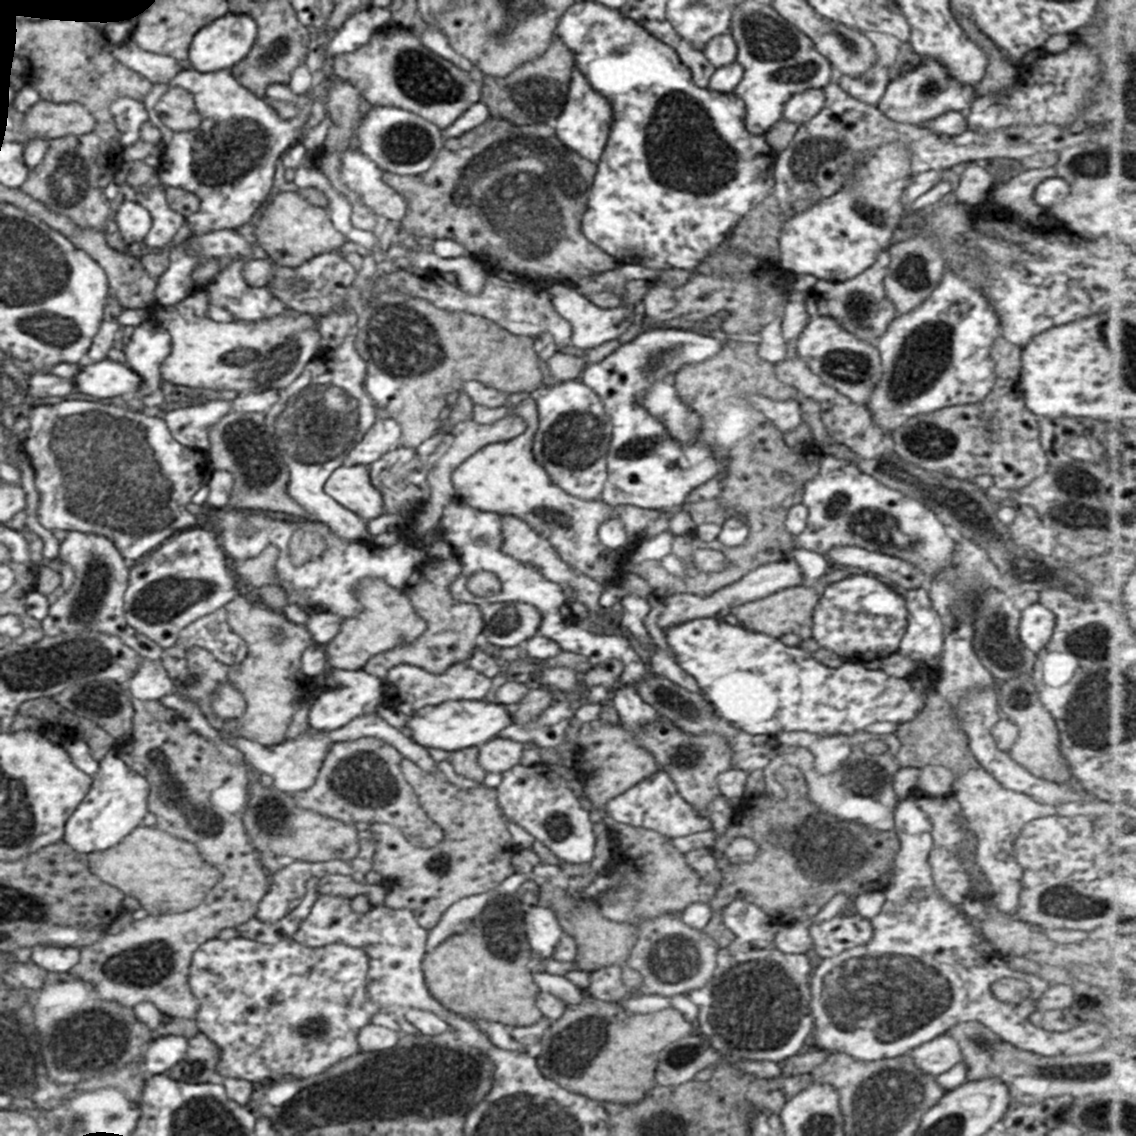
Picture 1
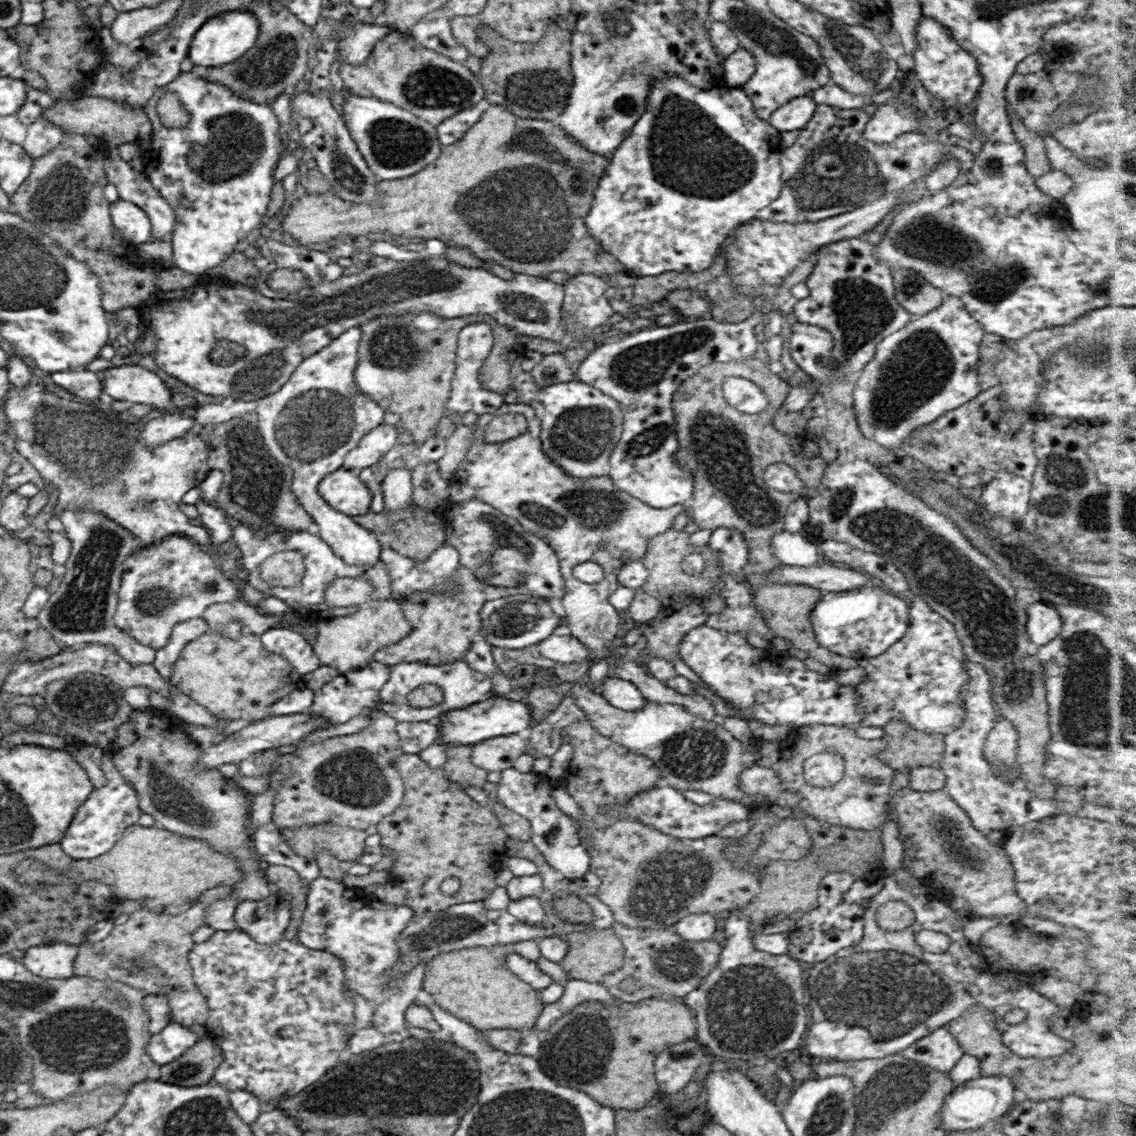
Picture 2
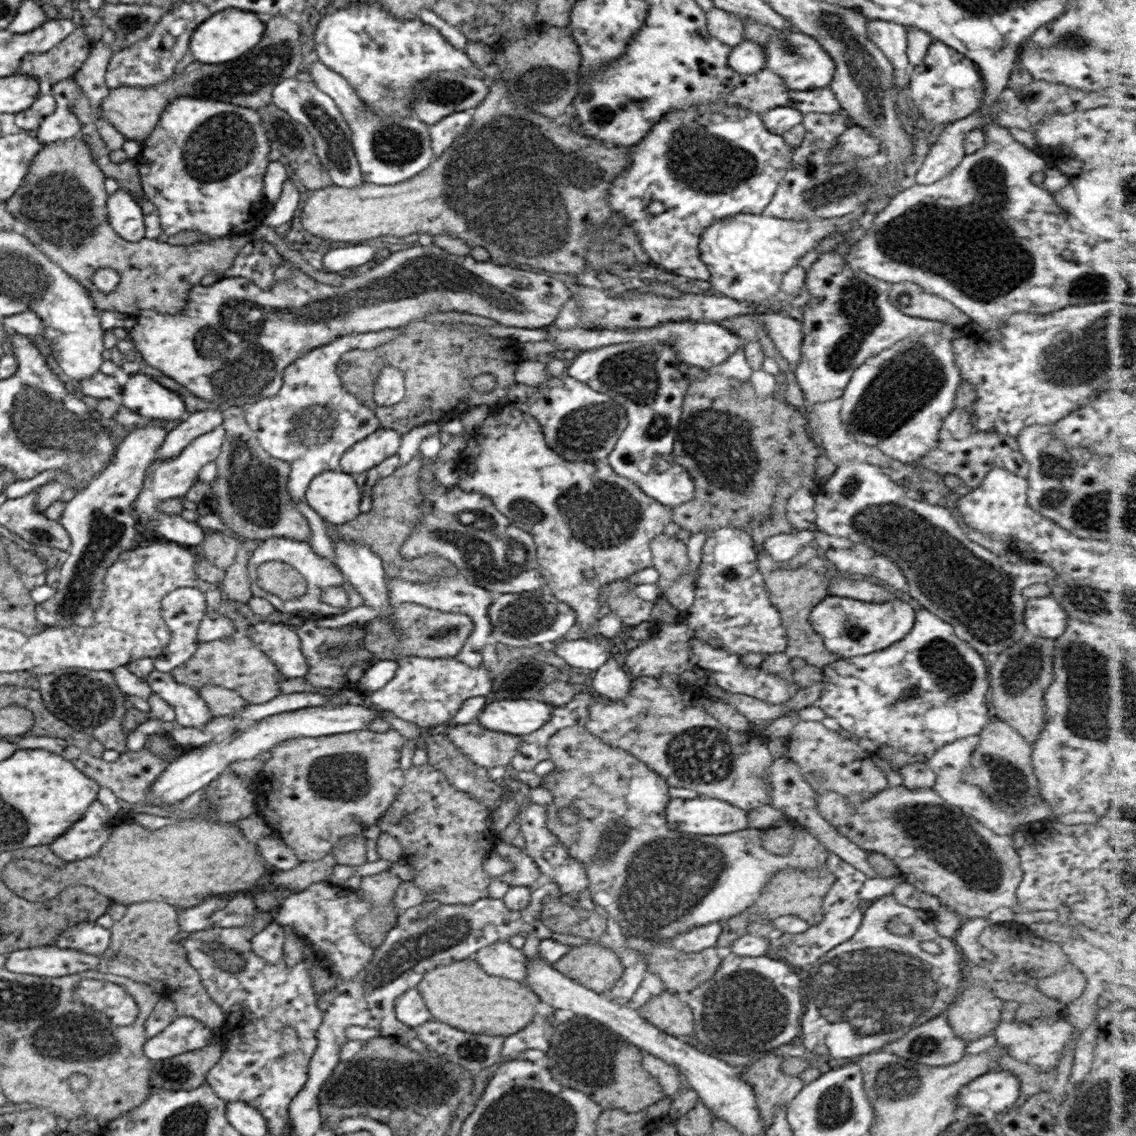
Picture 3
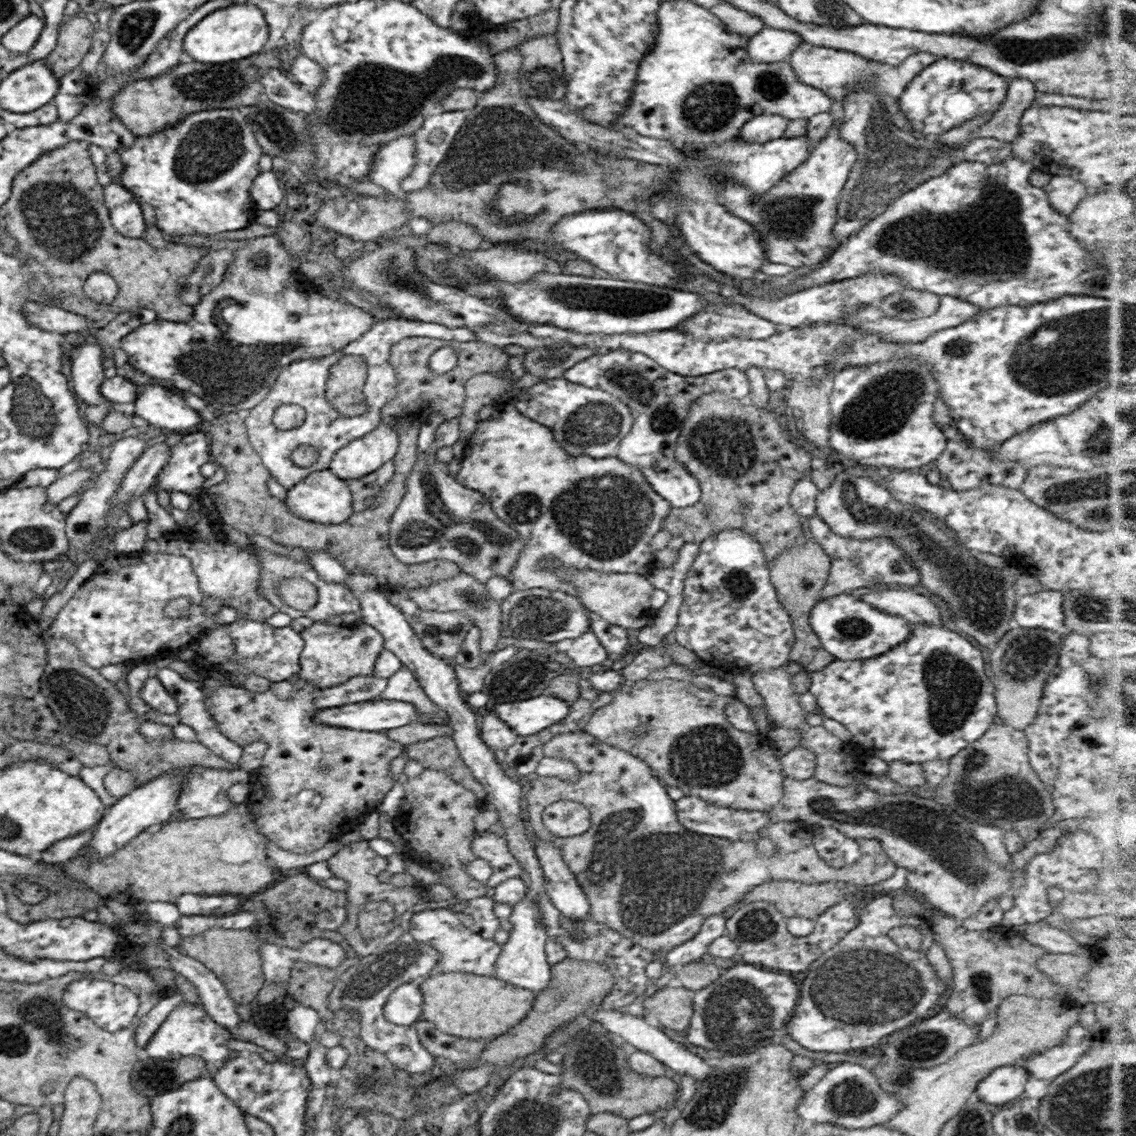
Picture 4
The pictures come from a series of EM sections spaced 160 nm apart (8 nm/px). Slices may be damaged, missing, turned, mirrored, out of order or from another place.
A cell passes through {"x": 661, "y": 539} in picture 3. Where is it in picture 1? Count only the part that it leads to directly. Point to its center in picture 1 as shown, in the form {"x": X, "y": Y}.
{"x": 723, "y": 390}

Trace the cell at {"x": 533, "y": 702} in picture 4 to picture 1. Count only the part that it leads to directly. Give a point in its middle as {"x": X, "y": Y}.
{"x": 454, "y": 725}

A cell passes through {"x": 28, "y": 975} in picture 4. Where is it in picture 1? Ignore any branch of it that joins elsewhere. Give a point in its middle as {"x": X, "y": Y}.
{"x": 55, "y": 960}

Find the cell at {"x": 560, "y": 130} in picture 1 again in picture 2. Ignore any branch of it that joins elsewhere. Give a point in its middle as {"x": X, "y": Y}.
{"x": 612, "y": 70}

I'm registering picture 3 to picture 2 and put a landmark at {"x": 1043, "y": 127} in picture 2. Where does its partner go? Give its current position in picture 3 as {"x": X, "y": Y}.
{"x": 1043, "y": 127}

